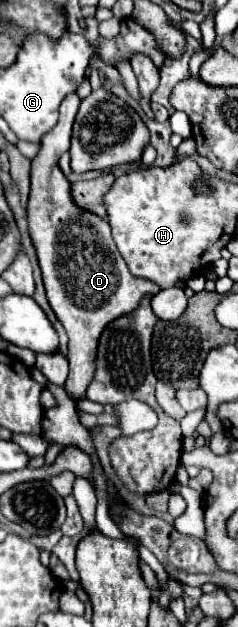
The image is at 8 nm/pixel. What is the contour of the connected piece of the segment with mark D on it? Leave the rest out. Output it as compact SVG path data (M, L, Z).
M78 93L64 97L56 127L42 137L40 153L32 161L30 197L26 207L30 237L38 253L46 297L70 339L70 375L66 381L66 393L72 401L84 399L86 389L94 379L94 357L102 329L106 329L110 321L134 313L146 295L156 295L160 291L156 283L148 279L136 279L128 271L126 261L114 245L108 221L94 213L86 213L86 209L78 209L78 205L74 205L74 197L70 197L72 183L60 171L58 159L64 151L70 149L70 133L78 107Z

